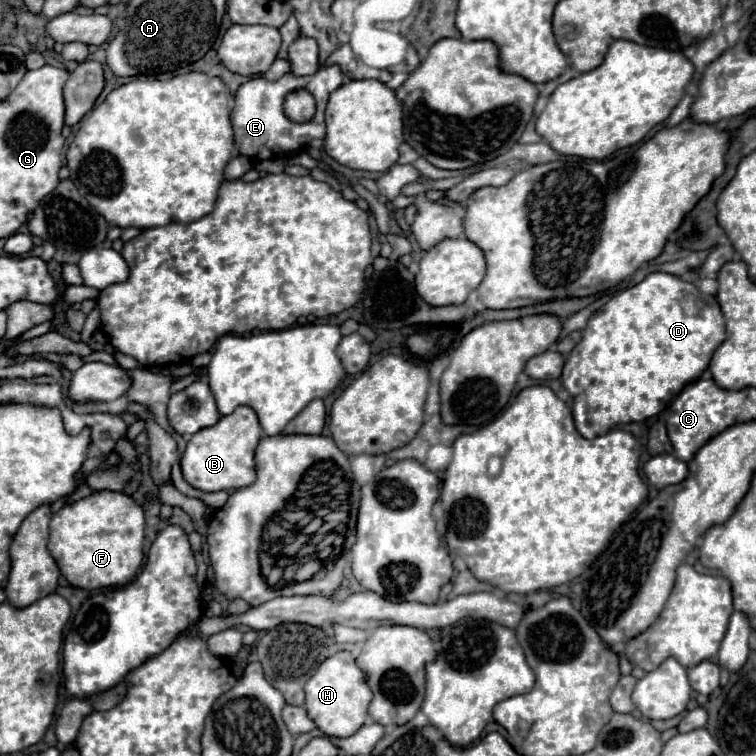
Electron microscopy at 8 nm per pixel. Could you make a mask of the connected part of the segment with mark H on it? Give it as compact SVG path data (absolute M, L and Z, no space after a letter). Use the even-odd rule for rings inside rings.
M336 652L334 656L326 658L316 674L306 682L306 710L308 716L316 722L316 726L326 736L352 736L356 734L368 716L368 706L372 702L372 690L364 680L364 672L356 666L356 660L350 652Z

